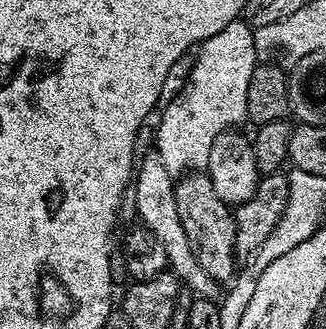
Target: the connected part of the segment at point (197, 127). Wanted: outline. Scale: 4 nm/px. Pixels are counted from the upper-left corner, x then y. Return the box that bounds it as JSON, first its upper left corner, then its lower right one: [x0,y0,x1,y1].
[156,18,260,178]

